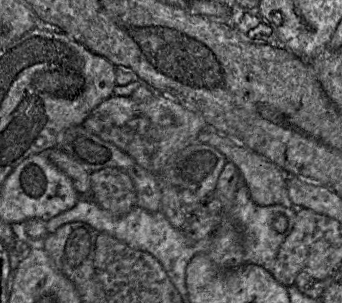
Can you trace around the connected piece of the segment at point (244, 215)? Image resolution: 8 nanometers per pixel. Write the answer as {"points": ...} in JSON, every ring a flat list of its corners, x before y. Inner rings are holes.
{"points":[[239,175,238,187,236,189,235,199,231,209,231,216,243,231,243,247,246,263,260,265,271,271,279,248,293,226,296,216,296,208,292,205,284,204,273,204,268,206,257,205,251,199,248,188,245,183,240,180],[277,214,283,214,287,217,287,229,284,232,277,232,273,228,272,221]]}

